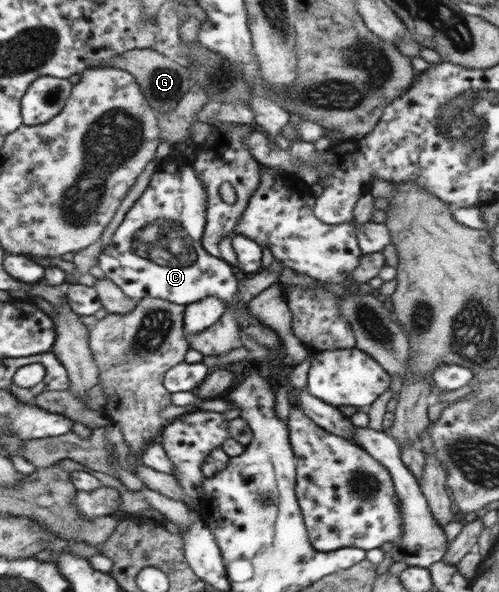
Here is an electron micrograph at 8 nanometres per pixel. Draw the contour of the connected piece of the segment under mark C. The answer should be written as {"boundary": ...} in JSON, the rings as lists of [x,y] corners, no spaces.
{"boundary":[[[169,155],[158,165],[147,189],[115,229],[111,243],[100,253],[98,266],[133,299],[153,297],[174,304],[192,304],[215,295],[225,302],[225,310],[229,310],[239,304],[240,275],[232,265],[203,249],[206,223],[205,185],[188,157]]]}

